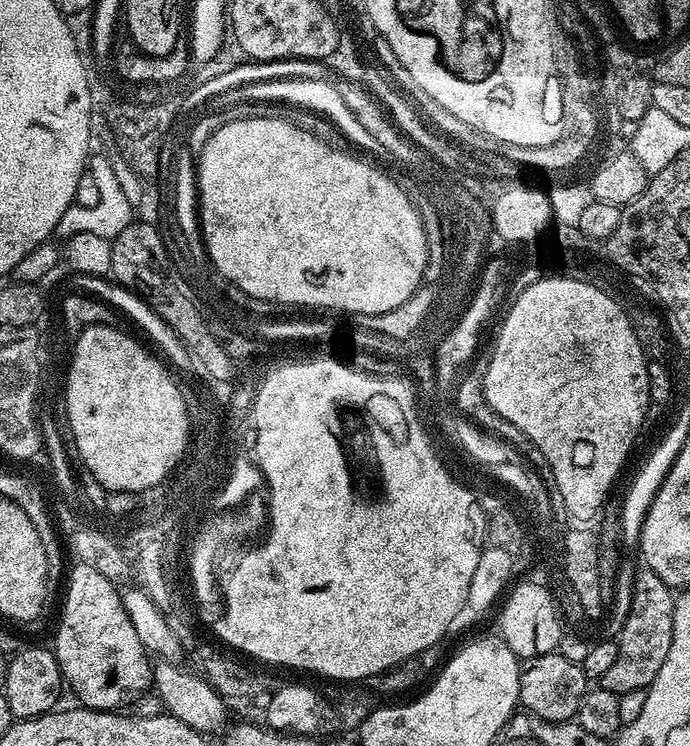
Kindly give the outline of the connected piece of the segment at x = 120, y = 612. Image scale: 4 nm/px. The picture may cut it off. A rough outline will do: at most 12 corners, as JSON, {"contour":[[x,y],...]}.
{"contour":[[73,563],[56,628],[63,683],[120,710],[153,665],[98,570]]}

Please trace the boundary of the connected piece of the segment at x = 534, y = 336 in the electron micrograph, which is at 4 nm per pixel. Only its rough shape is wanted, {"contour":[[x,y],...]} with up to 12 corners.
{"contour":[[545,274],[503,313],[486,402],[588,522],[649,408],[628,315]]}

